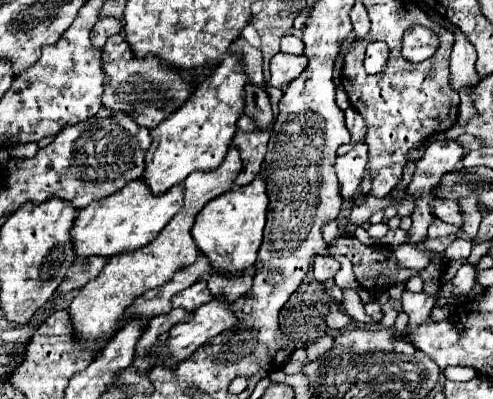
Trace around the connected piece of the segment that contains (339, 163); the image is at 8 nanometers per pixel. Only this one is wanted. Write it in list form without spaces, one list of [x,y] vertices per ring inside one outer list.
[[[364,143],[354,145],[346,155],[336,159],[336,173],[340,179],[340,187],[342,187],[342,197],[344,199],[354,199],[358,185],[362,181],[362,173],[366,169],[368,163],[368,149]]]

